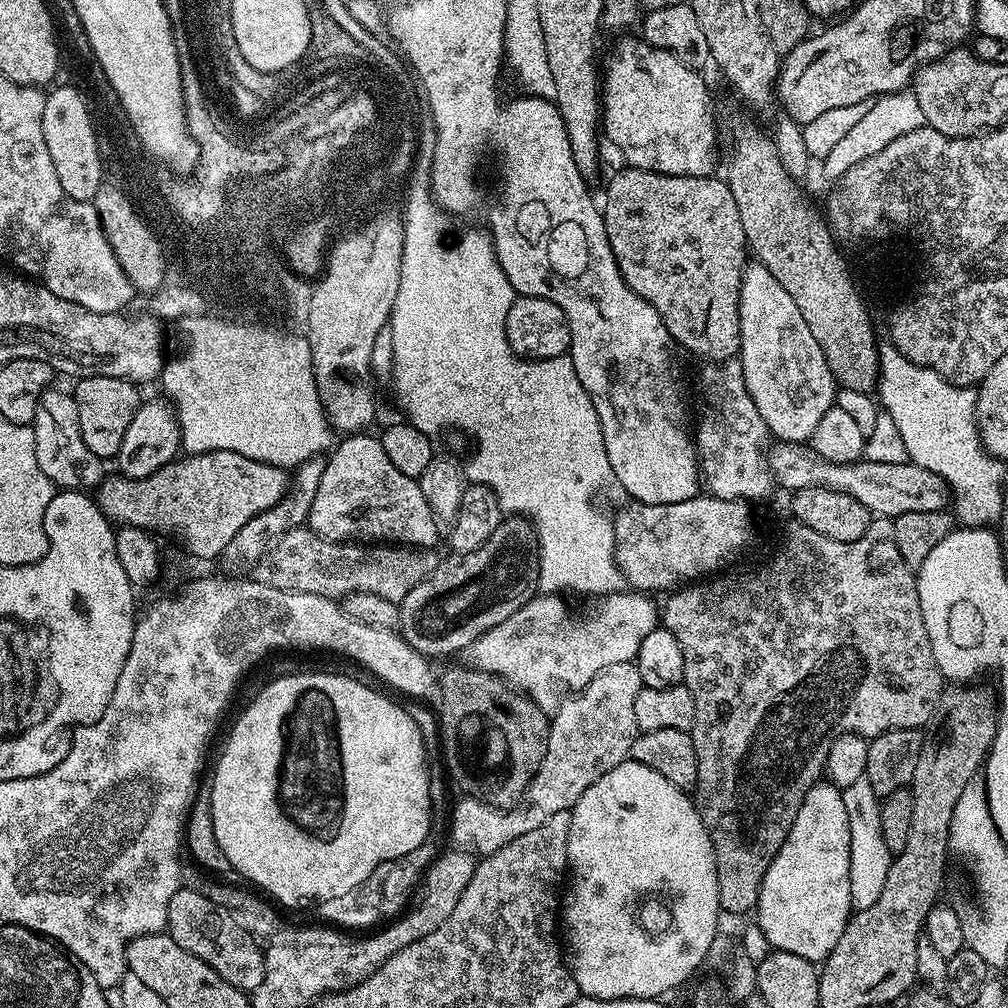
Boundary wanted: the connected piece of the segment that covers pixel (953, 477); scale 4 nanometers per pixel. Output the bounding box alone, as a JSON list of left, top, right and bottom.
[879,346,1006,528]

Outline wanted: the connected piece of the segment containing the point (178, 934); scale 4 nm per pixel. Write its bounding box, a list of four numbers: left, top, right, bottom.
[167,888,266,994]

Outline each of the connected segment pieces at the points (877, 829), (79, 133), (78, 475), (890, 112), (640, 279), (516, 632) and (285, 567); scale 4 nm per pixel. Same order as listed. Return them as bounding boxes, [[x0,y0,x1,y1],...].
[[842,779,894,910],[42,87,105,201],[30,386,106,490],[821,91,924,180],[602,166,746,362],[466,590,658,714],[254,526,440,604]]

